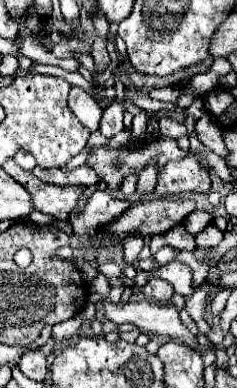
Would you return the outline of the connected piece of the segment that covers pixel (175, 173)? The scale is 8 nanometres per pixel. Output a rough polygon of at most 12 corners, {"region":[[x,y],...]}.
{"region":[[193,157],[159,173],[159,197],[207,193],[209,173]]}

